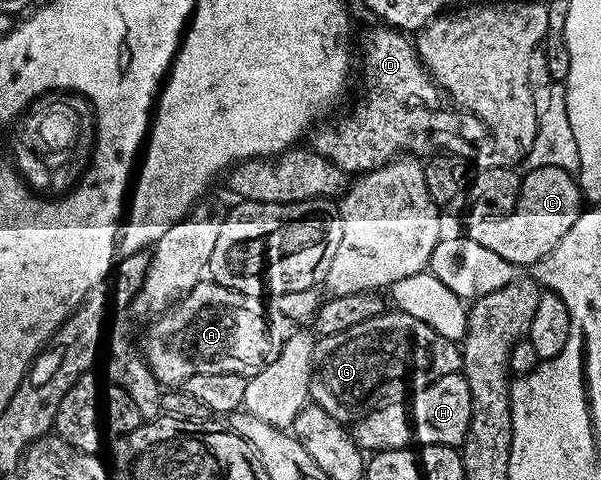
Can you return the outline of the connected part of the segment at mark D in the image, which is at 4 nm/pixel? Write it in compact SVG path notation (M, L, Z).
M386 24L376 27L363 38L363 82L367 85L363 103L352 114L328 126L320 125L310 135L310 149L327 157L347 176L381 168L404 152L419 152L415 150L426 144L427 136L429 140L431 113L441 99L441 91L419 59L412 39Z

